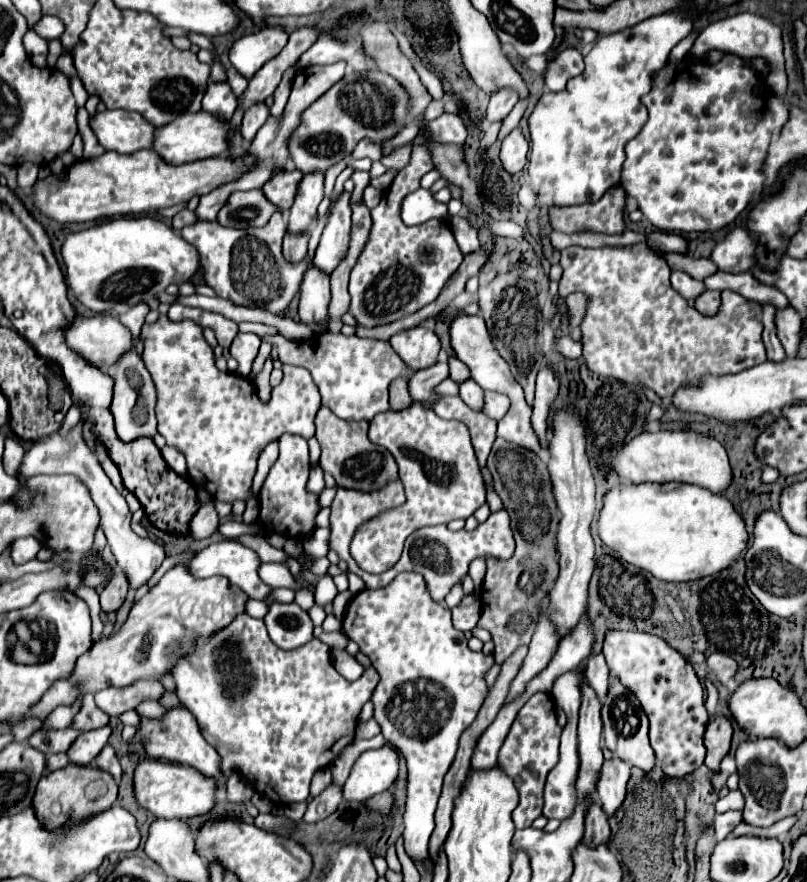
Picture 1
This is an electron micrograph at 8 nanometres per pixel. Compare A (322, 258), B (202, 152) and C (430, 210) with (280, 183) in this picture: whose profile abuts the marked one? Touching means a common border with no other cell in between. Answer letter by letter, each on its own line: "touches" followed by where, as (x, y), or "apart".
A: apart
B: apart
C: apart

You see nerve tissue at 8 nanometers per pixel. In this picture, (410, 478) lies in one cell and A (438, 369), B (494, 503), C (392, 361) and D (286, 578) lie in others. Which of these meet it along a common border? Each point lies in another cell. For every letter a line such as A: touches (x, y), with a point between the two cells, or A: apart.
A: touches (423, 407)
B: touches (485, 485)
C: touches (379, 413)
D: apart

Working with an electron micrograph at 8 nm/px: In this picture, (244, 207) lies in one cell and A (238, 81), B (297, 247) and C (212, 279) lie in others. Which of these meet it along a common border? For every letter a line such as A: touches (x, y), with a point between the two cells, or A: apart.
A: apart
B: apart
C: touches (248, 226)

